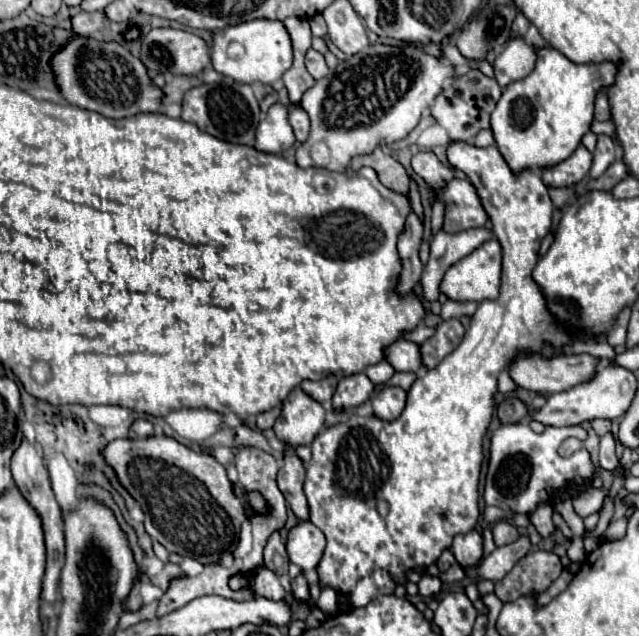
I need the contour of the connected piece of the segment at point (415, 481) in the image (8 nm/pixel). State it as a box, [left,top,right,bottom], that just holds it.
[304,143,576,591]

